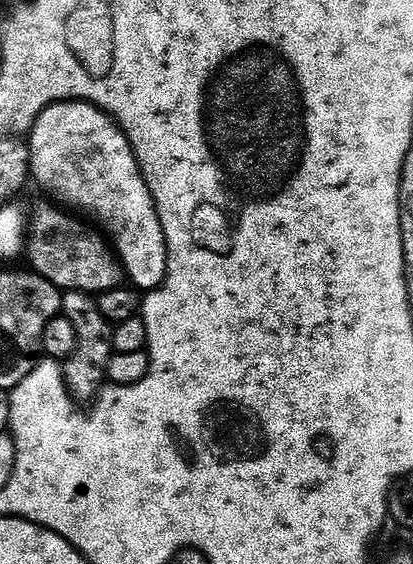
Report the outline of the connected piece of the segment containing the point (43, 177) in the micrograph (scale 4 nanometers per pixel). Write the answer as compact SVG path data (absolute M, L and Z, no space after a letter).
M60 102L48 107L35 120L35 127L29 133L29 147L31 176L34 183L36 180L53 199L60 200L55 202L62 205L64 209L75 214L84 212L88 216L86 219L92 225L100 224L95 226L101 229L102 235L106 237L115 255L119 257L126 279L140 293L146 294L162 286L167 277L165 230L161 226L161 218L157 214L153 194L149 194L149 186L141 174L141 166L137 162L133 146L126 134L119 129L119 125L106 112L93 104Z

